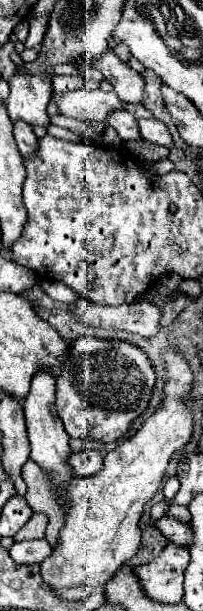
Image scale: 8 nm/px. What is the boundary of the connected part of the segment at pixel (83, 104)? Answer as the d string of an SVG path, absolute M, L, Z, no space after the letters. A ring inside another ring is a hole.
M73 90L55 94L55 102L59 106L59 112L63 116L79 118L83 122L105 122L107 114L121 108L121 100L115 92L103 92L103 90Z

